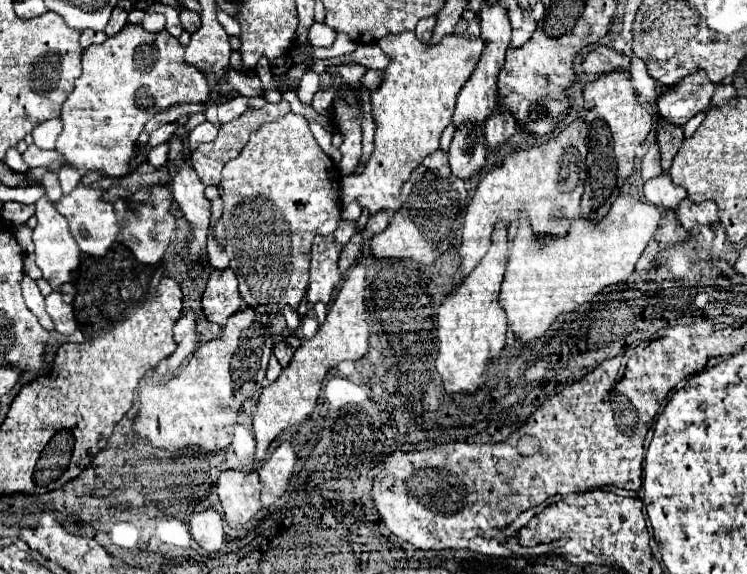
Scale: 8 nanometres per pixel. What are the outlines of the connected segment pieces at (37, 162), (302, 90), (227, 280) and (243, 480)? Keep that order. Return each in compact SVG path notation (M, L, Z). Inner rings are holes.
M35 144L27 146L27 150L21 154L23 156L23 162L29 166L29 168L39 168L39 166L51 166L53 162L59 162L59 164L65 164L63 156L59 156L57 150L41 150L37 148Z
M309 68L309 70L305 70L305 74L303 74L301 80L299 80L297 96L299 96L299 100L301 100L303 104L311 104L313 94L315 94L317 90L319 90L319 76L317 76L317 72L311 72L311 68Z
M231 268L211 270L201 306L207 318L219 326L225 326L225 320L245 306L237 290L237 278Z
M223 470L217 482L217 494L223 506L223 518L233 528L243 528L261 508L259 476L255 472Z

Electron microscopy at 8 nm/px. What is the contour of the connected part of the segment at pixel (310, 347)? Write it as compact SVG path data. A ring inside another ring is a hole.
M359 262L351 268L349 278L343 282L333 306L327 312L325 322L319 326L313 338L301 342L295 350L291 362L283 368L279 378L261 390L257 400L257 412L253 416L253 434L257 438L255 460L263 460L269 444L287 428L301 424L315 408L321 380L325 378L327 370L337 366L343 360L359 360L367 352L367 336L369 326L365 318L365 262Z

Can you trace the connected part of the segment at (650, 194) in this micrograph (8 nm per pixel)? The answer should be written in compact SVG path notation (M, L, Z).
M661 172L655 180L645 182L643 196L655 206L675 210L677 204L687 196L687 192L683 192L683 188L675 186L675 182L671 180L671 172Z

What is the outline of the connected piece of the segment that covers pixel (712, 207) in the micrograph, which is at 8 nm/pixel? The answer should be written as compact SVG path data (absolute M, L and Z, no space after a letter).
M689 198L683 200L677 208L677 218L679 222L691 232L697 224L715 224L719 222L717 216L717 204L713 200L703 200L703 202L691 202Z

